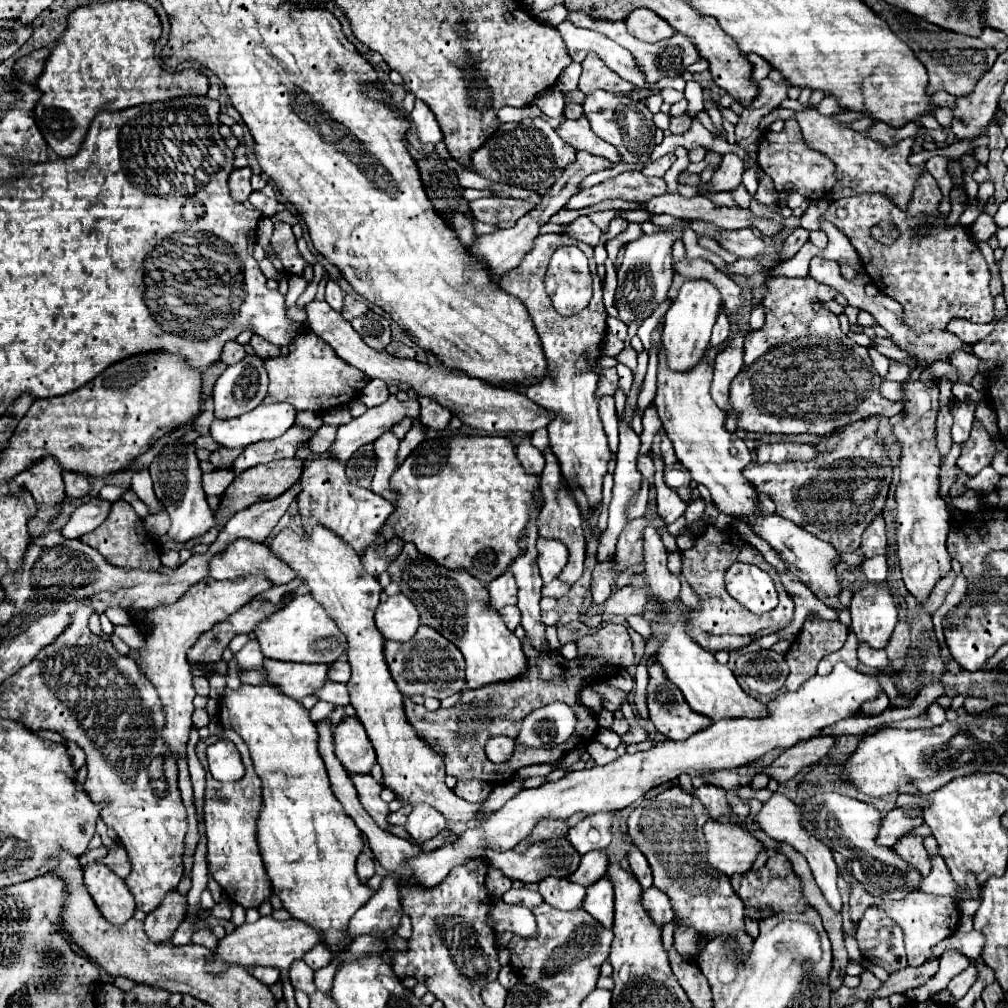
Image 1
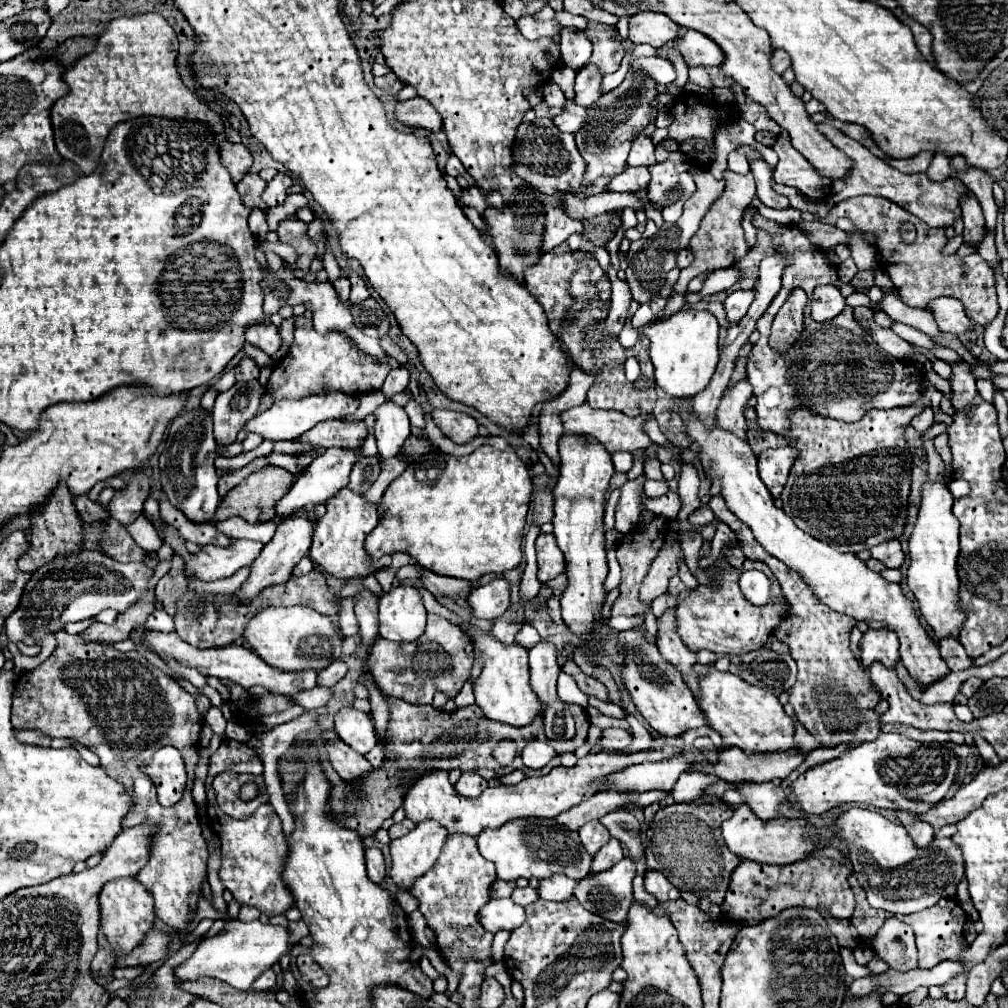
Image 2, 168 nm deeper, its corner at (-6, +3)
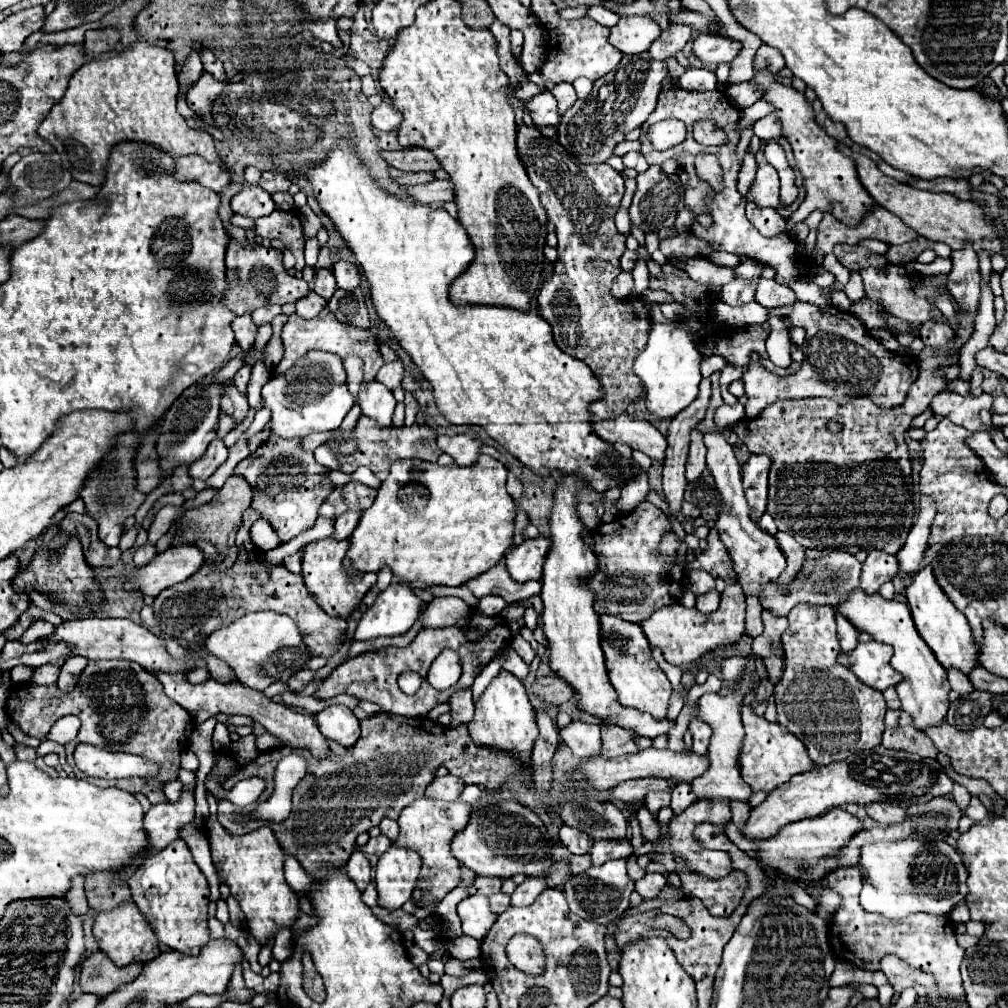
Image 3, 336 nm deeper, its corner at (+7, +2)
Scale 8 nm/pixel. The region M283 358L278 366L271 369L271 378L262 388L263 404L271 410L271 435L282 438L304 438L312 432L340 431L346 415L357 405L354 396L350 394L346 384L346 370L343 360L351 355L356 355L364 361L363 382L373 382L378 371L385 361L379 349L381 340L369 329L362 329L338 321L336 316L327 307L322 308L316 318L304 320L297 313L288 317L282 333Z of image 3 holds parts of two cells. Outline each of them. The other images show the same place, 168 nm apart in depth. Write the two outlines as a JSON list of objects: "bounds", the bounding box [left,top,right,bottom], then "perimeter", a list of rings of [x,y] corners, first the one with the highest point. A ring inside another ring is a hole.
[{"bounds":[271,307,385,382],"perimeter":[[[327,307],[322,308],[316,318],[311,320],[304,320],[297,313],[291,314],[283,327],[281,338],[284,346],[283,358],[278,366],[271,369],[271,377],[285,374],[287,370],[294,366],[294,363],[297,363],[297,360],[301,359],[309,351],[314,350],[330,352],[343,359],[351,355],[360,357],[364,361],[363,382],[373,382],[378,371],[385,363],[381,349],[379,349],[381,340],[372,330],[343,324],[343,322],[336,319],[336,316]]]},{"bounds":[262,351,357,438],"perimeter":[[[309,351],[294,366],[281,376],[273,376],[262,388],[263,404],[271,410],[271,435],[282,438],[301,437],[304,438],[312,432],[340,431],[346,415],[357,405],[354,396],[350,394],[346,384],[346,370],[343,358],[326,351]]]}]

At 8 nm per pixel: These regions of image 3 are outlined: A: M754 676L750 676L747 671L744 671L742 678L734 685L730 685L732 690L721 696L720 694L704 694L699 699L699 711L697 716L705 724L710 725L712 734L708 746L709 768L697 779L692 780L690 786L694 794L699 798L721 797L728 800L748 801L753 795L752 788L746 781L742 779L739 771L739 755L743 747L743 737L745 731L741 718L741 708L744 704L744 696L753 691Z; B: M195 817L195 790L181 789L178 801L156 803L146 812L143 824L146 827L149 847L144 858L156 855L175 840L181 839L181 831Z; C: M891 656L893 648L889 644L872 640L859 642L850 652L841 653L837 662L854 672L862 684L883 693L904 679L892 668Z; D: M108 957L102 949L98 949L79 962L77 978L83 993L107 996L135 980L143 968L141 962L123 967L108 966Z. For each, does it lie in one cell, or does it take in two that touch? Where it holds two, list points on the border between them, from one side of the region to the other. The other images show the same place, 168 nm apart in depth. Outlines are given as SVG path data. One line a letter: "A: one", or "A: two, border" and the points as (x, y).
A: one
B: one
C: one
D: one

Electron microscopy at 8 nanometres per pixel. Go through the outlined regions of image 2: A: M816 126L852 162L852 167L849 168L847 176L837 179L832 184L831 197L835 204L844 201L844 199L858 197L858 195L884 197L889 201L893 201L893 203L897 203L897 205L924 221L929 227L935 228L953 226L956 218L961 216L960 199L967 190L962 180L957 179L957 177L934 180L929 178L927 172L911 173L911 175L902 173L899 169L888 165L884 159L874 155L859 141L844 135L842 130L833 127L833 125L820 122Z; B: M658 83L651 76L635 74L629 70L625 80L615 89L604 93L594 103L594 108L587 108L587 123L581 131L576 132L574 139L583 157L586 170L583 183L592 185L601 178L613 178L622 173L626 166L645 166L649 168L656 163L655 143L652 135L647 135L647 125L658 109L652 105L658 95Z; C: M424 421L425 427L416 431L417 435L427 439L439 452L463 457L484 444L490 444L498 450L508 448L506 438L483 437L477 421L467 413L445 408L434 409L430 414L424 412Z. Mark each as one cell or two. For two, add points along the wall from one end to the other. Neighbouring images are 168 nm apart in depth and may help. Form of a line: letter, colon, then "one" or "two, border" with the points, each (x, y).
A: one
B: two, border (645, 127), (642, 127), (630, 141), (627, 165)
C: two, border (430, 413), (434, 423), (454, 442), (466, 442), (477, 433), (479, 434)

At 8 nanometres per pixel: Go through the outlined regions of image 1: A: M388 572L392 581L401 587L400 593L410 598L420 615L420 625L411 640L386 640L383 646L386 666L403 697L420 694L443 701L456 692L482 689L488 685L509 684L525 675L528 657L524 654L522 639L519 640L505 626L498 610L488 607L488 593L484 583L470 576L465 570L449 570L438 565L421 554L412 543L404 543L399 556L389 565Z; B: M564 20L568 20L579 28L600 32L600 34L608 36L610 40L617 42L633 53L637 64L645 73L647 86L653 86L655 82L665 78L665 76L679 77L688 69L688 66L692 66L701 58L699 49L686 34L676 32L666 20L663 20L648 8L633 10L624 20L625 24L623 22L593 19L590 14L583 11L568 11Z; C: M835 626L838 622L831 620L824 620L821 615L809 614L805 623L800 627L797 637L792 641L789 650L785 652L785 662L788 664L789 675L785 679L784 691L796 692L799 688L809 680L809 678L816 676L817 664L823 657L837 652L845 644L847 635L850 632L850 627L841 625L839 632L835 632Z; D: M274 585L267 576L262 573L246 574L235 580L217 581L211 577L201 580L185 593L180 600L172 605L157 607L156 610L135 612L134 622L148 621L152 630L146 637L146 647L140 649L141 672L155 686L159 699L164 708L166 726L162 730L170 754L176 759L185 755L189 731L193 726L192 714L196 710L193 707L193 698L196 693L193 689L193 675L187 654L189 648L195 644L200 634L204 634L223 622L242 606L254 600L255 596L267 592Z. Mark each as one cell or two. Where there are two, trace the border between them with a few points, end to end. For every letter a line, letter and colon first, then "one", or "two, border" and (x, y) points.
A: two, border (420, 623), (424, 622), (432, 626), (460, 652), (465, 664), (464, 682), (466, 688)
B: two, border (625, 24), (625, 28), (642, 41), (653, 42), (663, 40), (676, 32)
C: one
D: one

